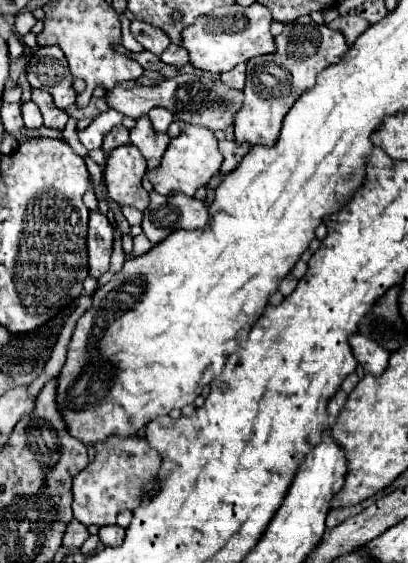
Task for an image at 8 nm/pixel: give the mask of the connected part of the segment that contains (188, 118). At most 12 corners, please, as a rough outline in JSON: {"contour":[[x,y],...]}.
{"contour":[[179,74],[121,82],[107,102],[131,118],[163,106],[213,132],[233,124],[243,92]]}

